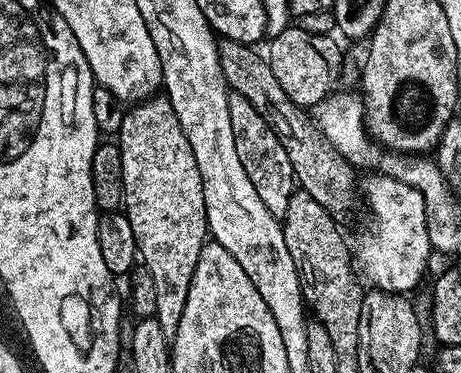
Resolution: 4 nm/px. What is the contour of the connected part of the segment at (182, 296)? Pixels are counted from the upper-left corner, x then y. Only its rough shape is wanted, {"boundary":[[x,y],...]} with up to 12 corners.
{"boundary":[[164,95],[125,112],[122,211],[177,335],[209,236],[190,141]]}

